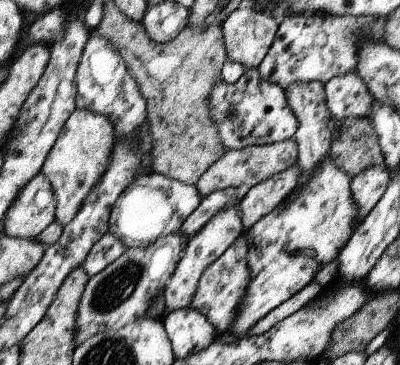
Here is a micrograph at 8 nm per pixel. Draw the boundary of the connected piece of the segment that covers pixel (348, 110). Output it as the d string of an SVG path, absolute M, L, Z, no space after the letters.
M348 72L332 78L325 83L324 90L326 104L338 122L370 116L375 99L360 75Z

